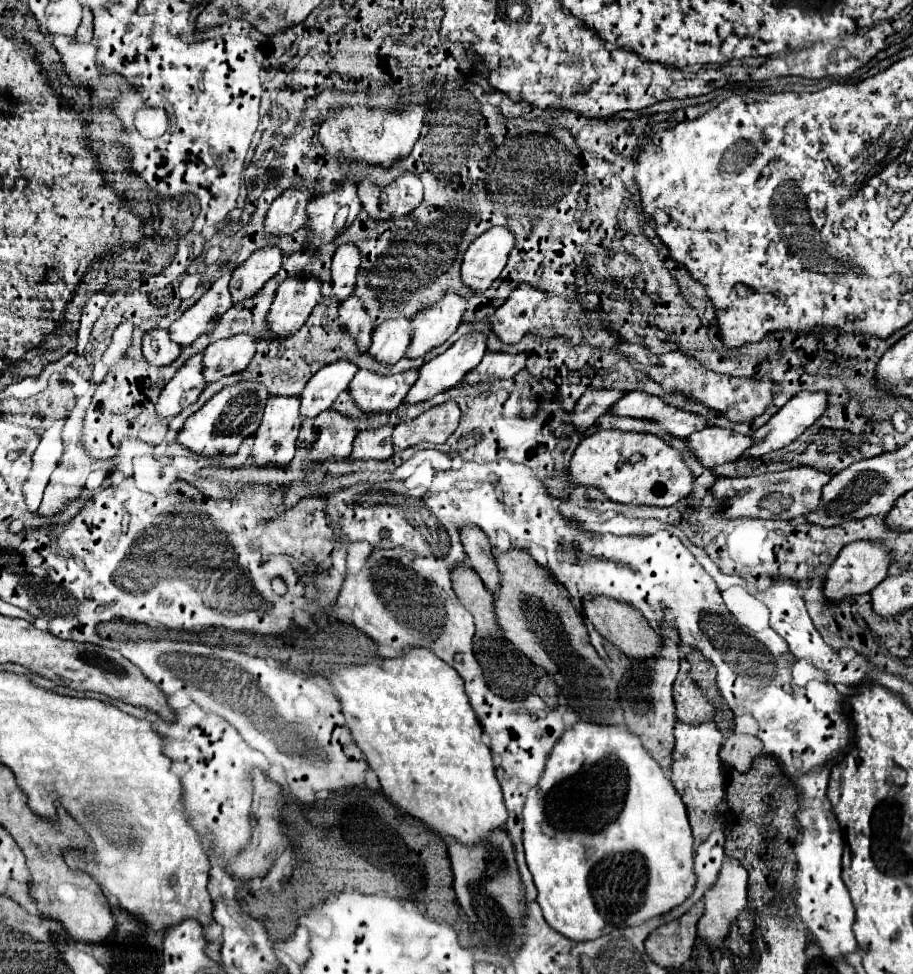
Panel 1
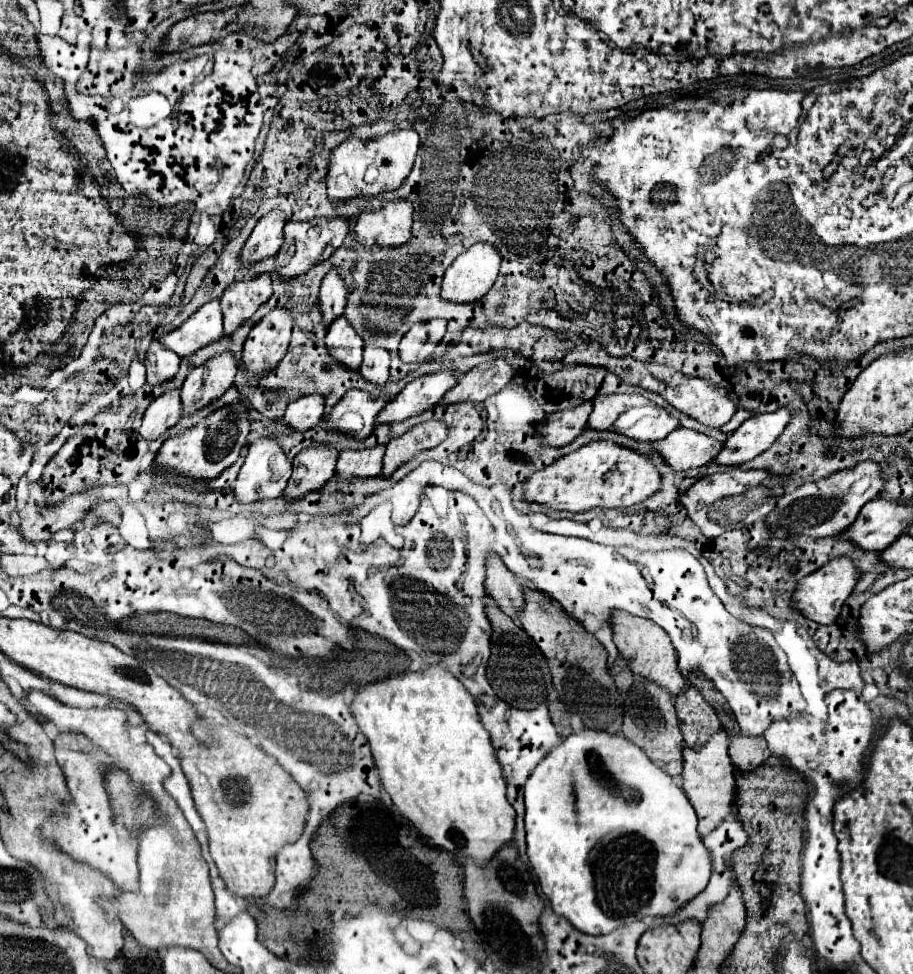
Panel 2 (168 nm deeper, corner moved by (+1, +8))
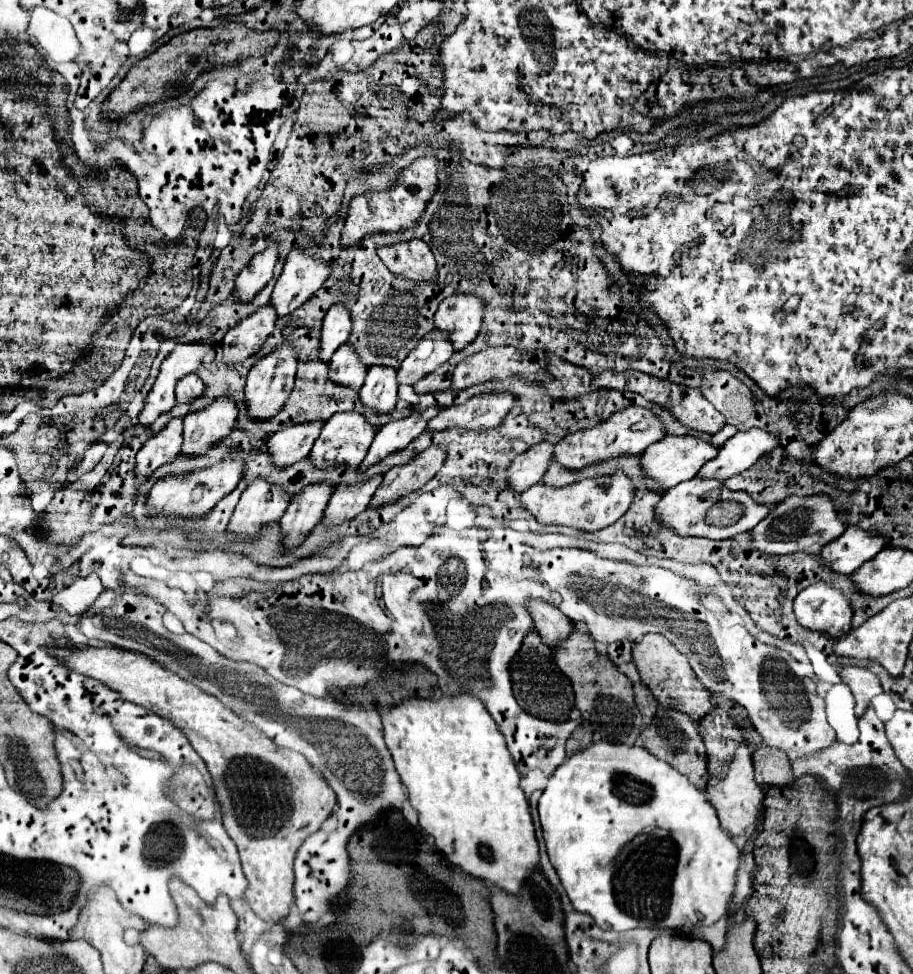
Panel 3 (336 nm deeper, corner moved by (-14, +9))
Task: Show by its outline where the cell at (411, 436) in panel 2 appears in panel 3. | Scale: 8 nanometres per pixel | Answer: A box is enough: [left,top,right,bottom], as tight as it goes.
[370,447,444,507]

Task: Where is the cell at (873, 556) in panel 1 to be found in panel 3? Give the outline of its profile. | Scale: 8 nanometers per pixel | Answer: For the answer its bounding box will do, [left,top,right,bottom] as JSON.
[794,583,852,639]

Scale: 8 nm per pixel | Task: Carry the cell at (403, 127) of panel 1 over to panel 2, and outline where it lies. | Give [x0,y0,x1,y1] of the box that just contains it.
[327,128,419,200]

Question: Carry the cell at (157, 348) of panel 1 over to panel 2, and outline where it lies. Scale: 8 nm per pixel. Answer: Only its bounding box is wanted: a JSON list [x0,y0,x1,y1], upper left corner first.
[145,340,179,384]

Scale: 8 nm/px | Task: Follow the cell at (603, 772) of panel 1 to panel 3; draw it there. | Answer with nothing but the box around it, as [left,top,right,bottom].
[538,741,740,931]

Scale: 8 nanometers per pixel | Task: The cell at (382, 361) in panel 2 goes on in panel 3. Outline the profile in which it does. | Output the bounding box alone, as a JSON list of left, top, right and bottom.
[360,367,398,413]

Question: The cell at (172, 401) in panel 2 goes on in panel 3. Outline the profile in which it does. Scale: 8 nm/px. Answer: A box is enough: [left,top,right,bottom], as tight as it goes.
[136,419,182,481]

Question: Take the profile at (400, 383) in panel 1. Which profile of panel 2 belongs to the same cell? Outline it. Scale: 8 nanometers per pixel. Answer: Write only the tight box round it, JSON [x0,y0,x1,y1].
[327,388,393,440]

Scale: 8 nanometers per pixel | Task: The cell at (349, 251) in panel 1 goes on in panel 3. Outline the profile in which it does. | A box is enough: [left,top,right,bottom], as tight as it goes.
[320,305,352,363]

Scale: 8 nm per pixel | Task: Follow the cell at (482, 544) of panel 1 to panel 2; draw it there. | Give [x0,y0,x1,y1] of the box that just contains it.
[485,554,523,618]

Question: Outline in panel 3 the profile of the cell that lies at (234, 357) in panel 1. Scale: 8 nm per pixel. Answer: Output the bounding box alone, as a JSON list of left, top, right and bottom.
[180,399,236,457]

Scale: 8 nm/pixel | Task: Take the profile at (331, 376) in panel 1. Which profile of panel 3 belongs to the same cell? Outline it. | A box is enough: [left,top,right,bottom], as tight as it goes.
[266,423,324,469]

